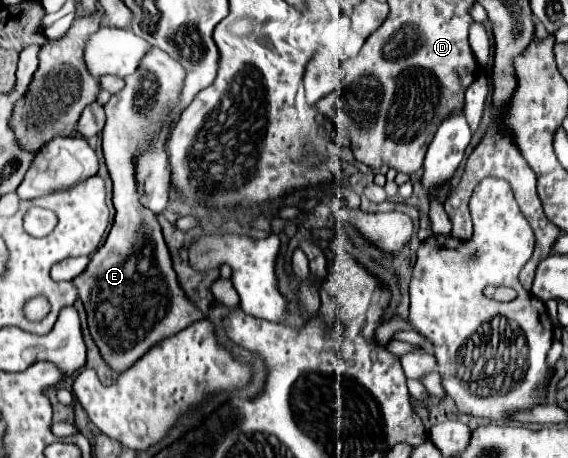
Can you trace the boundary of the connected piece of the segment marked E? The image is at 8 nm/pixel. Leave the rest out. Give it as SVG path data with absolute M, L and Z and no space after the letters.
M152 46L152 50L142 58L136 72L126 76L124 82L126 82L124 88L120 92L112 94L110 100L104 104L106 124L104 124L102 134L100 134L104 160L106 160L110 178L114 182L114 198L112 198L114 208L116 208L114 226L112 226L106 242L102 244L102 248L90 258L88 268L74 278L74 284L78 288L78 296L88 312L90 334L92 334L104 362L114 372L124 372L138 358L142 358L142 354L146 354L154 344L158 344L166 336L176 334L178 330L190 326L192 322L204 318L204 314L190 302L190 298L182 290L178 276L172 268L170 252L168 252L166 242L162 238L162 230L160 230L160 224L156 220L156 214L152 214L150 210L144 210L144 206L140 206L140 200L138 200L140 196L138 196L138 190L134 184L134 174L132 174L132 158L136 154L136 142L140 142L140 138L148 140L148 132L160 124L160 120L166 116L168 108L176 102L176 98L180 94L180 84L184 84L184 68L180 66L180 62L176 62L172 56L168 56L164 50Z

